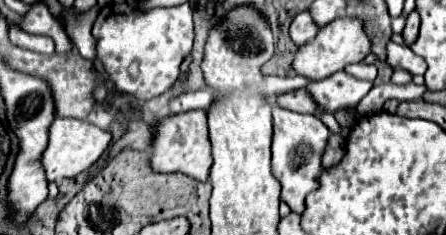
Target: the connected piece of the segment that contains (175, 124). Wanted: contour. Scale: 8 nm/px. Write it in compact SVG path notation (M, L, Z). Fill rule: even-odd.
M190 110L182 114L168 114L154 122L150 144L150 168L154 172L182 172L200 182L208 180L212 154L206 126L206 110Z

